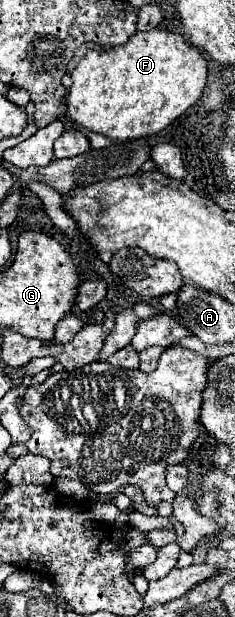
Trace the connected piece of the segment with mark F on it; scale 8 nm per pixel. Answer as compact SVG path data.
M155 28L149 32L135 32L121 46L111 46L107 50L87 50L83 60L71 72L71 78L73 86L67 96L67 114L81 128L113 140L135 140L159 134L199 100L207 82L207 60L181 34Z

